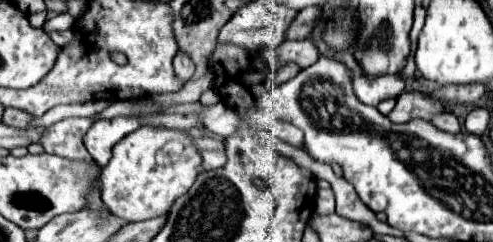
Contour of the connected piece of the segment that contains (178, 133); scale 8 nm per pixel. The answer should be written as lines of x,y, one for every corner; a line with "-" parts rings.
141,126
113,146
111,162
101,170
101,200
127,222
149,220
167,214
175,198
185,194
201,172
201,152
185,130

